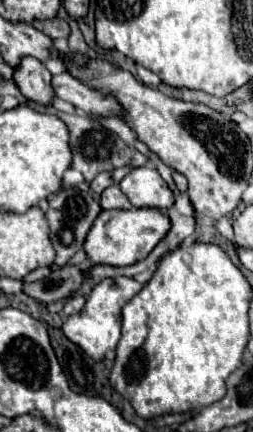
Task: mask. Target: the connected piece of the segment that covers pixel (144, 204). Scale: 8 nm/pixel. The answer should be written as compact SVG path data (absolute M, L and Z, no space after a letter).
M141 166L133 168L121 182L121 190L137 208L159 208L167 210L175 198L165 180L159 176L155 168Z

